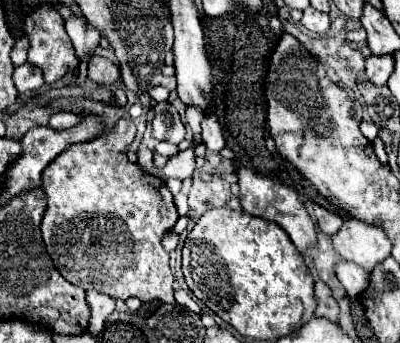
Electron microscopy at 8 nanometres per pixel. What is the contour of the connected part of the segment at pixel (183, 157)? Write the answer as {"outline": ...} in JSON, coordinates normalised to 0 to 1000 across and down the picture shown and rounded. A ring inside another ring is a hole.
{"outline":[[[478,420],[468,437],[448,443],[443,455],[423,461],[418,484],[408,496],[393,496],[383,490],[383,507],[388,513],[403,513],[403,519],[448,519],[448,525],[468,525],[483,513],[483,496],[488,496],[488,426]]]}

